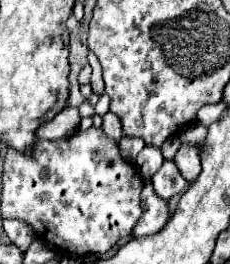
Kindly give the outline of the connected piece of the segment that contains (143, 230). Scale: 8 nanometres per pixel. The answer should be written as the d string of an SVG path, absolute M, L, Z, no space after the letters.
M147 183L143 187L141 209L143 209L143 215L137 221L137 225L133 227L133 237L147 237L147 235L157 233L169 219L167 201L163 201L161 197L155 195L151 183Z

